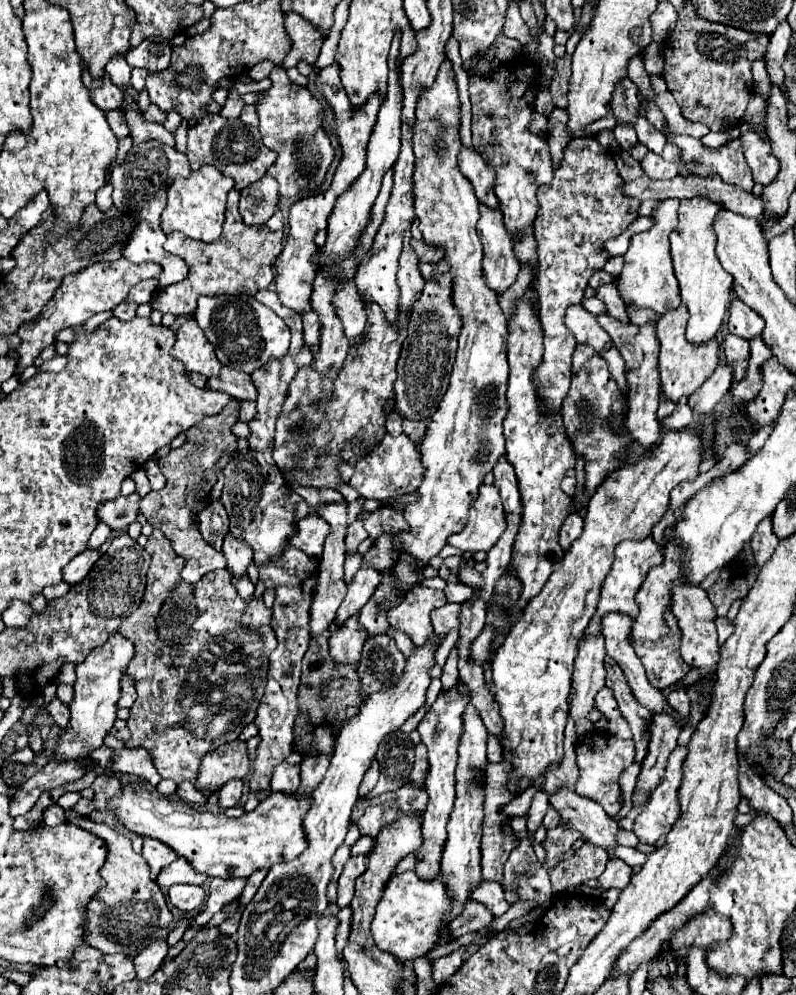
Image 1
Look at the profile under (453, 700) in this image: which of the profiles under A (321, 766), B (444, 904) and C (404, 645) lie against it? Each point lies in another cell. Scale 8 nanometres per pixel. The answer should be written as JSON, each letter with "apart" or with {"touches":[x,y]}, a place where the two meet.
{"A":"apart","B":{"touches":[425,878]},"C":"apart"}

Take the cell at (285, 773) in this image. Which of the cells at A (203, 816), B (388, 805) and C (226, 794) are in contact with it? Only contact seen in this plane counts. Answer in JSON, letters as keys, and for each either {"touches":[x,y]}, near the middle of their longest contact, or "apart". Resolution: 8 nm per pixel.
{"A":{"touches":[282,790]},"B":"apart","C":"apart"}

